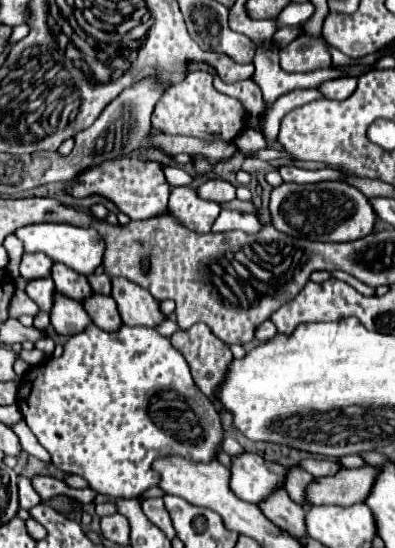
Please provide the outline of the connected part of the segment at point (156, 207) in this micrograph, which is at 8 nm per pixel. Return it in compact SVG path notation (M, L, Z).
M128 156L116 160L104 160L102 164L94 164L94 168L90 166L88 170L80 172L72 182L68 182L64 190L74 198L86 198L98 194L116 204L116 208L126 216L130 216L132 220L144 220L148 216L164 212L170 196L170 186L164 178L160 162L128 158Z

